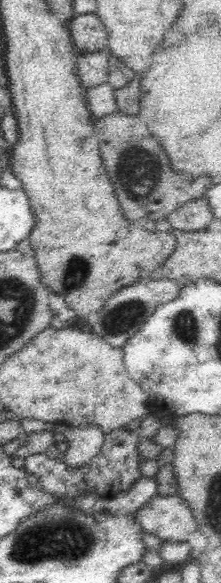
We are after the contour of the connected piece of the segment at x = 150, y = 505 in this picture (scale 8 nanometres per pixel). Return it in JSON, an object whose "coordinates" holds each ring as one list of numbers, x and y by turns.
{"coordinates":[[178,494,155,495,137,512,136,520,145,532,161,541,185,542,198,530,189,503]]}

